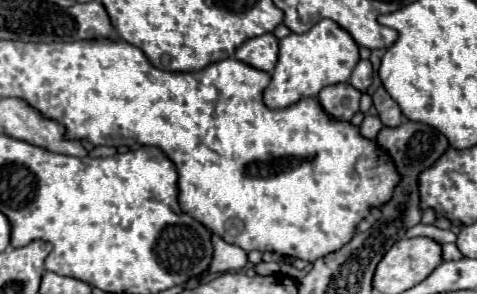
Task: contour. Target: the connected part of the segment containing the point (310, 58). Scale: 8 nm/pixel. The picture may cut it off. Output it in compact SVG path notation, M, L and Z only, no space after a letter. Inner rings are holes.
M321 19L307 33L287 35L279 41L279 61L271 73L271 83L263 91L269 109L285 109L299 99L315 97L323 87L345 83L359 61L359 47L353 37L331 19Z

